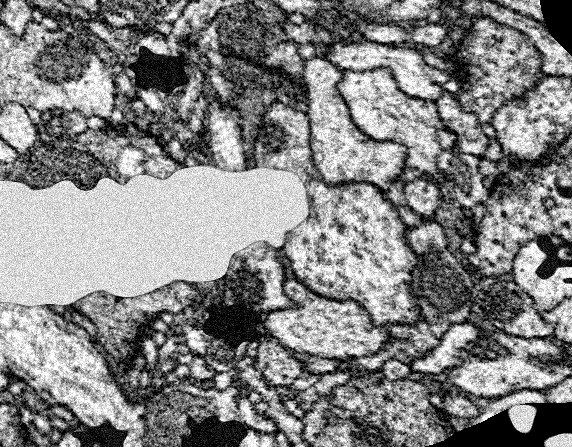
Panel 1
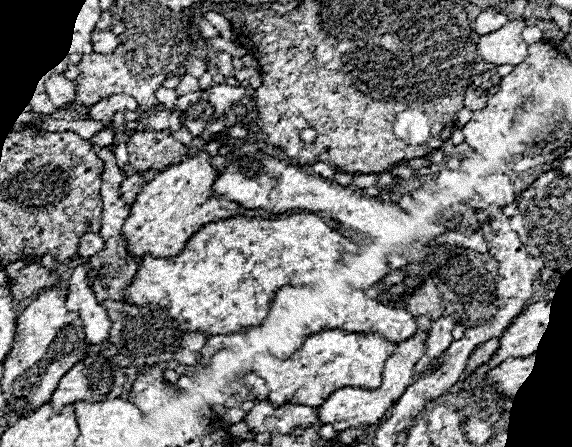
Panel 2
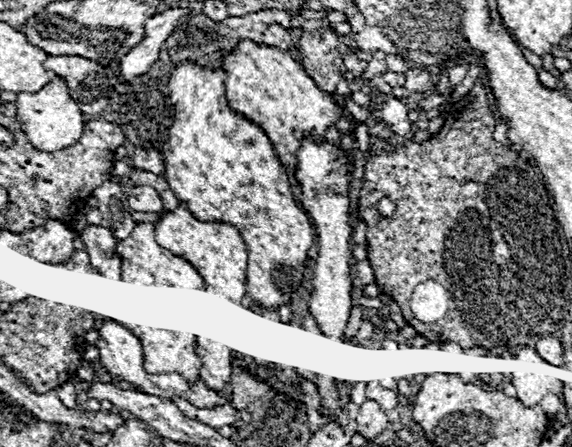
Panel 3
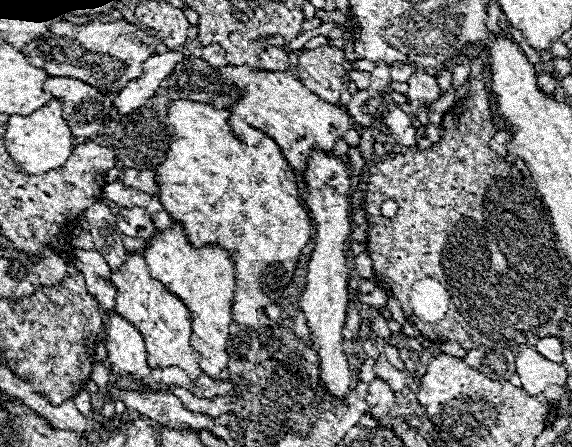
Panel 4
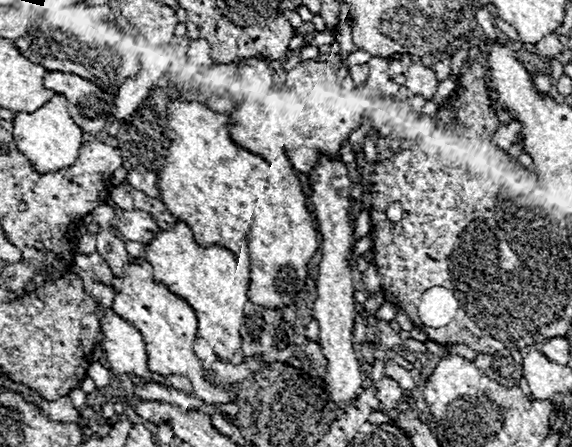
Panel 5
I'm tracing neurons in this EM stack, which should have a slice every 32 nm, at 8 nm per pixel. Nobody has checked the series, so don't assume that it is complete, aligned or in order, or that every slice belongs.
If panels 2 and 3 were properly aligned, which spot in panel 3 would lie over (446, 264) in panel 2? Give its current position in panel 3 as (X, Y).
(286, 400)

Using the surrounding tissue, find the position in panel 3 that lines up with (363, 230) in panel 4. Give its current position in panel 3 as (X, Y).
(362, 234)

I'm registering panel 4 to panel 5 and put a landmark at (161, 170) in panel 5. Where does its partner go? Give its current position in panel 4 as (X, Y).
(159, 165)

